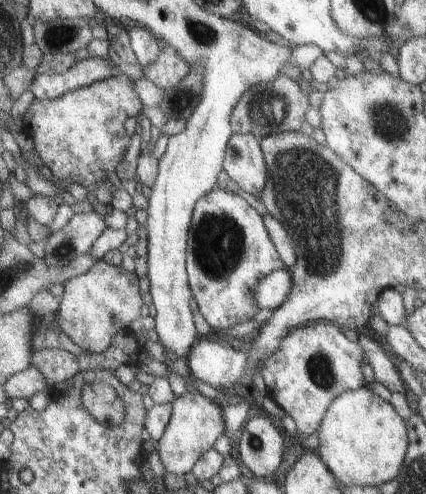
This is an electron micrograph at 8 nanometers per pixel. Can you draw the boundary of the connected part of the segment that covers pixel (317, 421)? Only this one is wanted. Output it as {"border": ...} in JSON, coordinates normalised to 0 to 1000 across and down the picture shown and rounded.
{"border":[[[761,650],[704,660],[688,668],[664,692],[660,709],[650,717],[631,721],[631,733],[622,733],[615,749],[620,769],[627,777],[631,802],[695,852],[695,866],[711,883],[723,885],[739,879],[754,866],[763,842],[779,826],[782,814],[822,789],[843,789],[862,779],[852,735],[862,735],[857,704],[845,690],[829,692],[810,680],[810,666],[793,656]]]}

